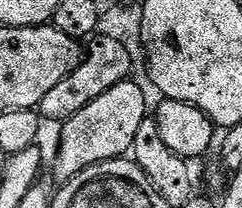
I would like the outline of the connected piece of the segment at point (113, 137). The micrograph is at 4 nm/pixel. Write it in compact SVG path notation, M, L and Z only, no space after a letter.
M135 80L117 84L109 88L109 92L97 96L93 104L81 108L77 116L62 123L63 139L59 142L54 181L59 184L68 182L85 168L96 166L99 162L108 162L110 158L124 157L134 147L137 130L148 117L147 94Z

